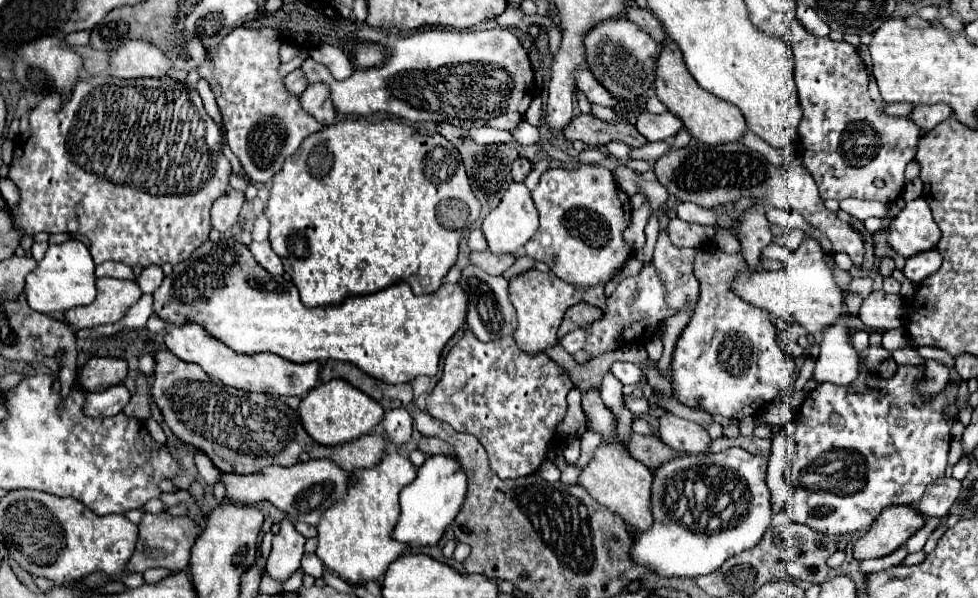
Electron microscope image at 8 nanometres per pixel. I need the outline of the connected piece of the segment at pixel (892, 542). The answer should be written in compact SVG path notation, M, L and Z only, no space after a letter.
M889 507L883 515L879 515L871 529L855 541L853 557L857 561L865 561L893 553L923 527L923 521L925 519L915 515L913 507Z

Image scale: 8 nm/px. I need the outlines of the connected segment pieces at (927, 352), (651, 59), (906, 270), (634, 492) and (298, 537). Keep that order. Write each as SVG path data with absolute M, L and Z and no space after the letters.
M937 346L919 347L915 348L915 350L921 355L921 357L924 357L924 359L934 359L946 364L950 368L954 367L954 357Z
M625 17L599 23L599 27L587 35L587 65L591 73L603 87L607 87L607 91L611 91L611 95L623 101L635 101L653 87L657 57L659 45Z
M931 249L931 251L923 251L919 255L913 255L905 261L905 267L903 267L903 275L913 281L913 283L921 283L923 277L935 273L939 267L941 267L941 253L937 249Z
M617 441L609 445L599 445L593 451L593 459L579 473L579 485L585 487L595 501L615 511L627 525L635 529L647 529L653 523L649 509L651 479L651 471L641 461L631 457L631 453L625 451Z
M287 519L281 523L281 531L273 537L273 549L267 557L267 573L277 581L287 581L297 569L301 569L305 537L295 531Z

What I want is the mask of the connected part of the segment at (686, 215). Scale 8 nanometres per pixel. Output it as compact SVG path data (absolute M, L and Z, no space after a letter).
M677 203L675 213L681 221L687 221L687 223L701 223L701 225L707 225L707 223L715 225L717 223L713 209L703 209L693 203Z

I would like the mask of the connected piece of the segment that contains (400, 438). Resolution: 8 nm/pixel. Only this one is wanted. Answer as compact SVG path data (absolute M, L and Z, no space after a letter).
M399 407L399 409L393 409L393 411L385 413L385 417L381 421L381 427L393 443L401 445L401 443L407 443L411 439L413 419L411 419L411 415L407 413L405 407Z

